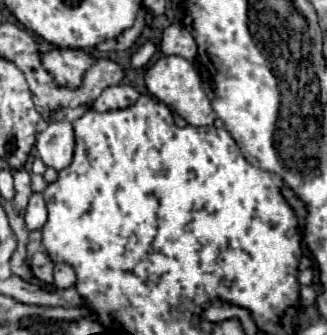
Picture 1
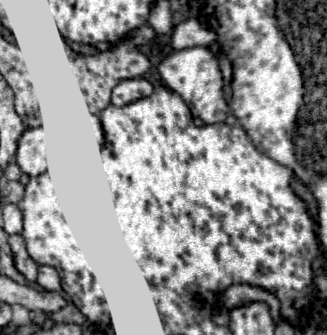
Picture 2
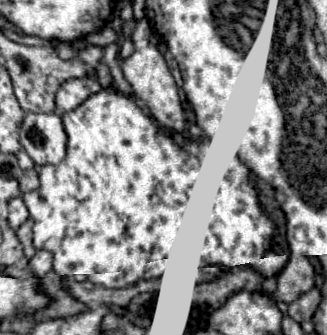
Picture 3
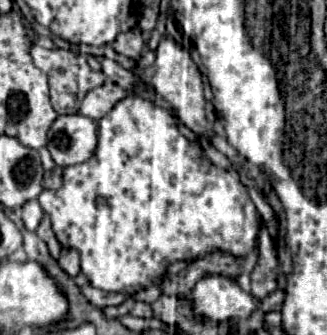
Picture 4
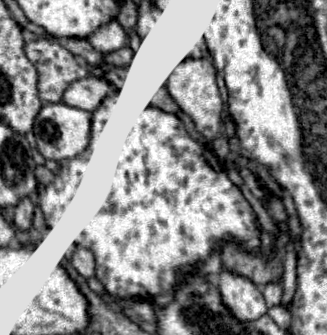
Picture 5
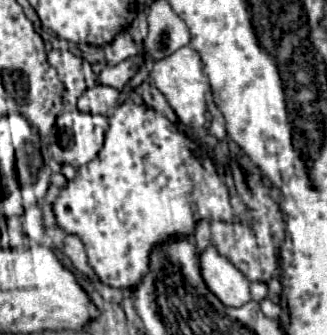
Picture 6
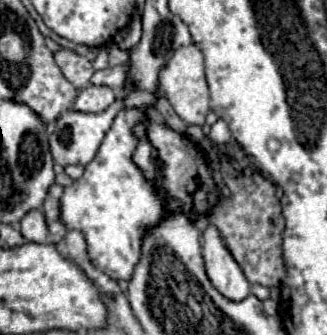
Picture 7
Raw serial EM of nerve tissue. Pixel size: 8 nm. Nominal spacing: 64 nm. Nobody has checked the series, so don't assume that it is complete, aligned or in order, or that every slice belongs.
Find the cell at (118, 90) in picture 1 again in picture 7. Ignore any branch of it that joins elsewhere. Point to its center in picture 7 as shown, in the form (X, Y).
(92, 100)

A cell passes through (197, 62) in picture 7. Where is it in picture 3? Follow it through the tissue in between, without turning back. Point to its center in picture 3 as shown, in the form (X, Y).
(146, 70)

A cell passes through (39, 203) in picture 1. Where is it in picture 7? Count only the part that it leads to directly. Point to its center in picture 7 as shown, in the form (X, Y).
(33, 226)

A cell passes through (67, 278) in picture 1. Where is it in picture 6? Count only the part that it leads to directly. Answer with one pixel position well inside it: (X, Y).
(74, 251)

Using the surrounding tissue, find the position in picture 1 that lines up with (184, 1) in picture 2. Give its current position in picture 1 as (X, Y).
(164, 7)

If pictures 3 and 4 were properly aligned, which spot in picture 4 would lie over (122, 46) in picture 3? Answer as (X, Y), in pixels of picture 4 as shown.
(148, 50)

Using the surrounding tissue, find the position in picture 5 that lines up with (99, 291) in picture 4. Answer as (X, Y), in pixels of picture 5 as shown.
(108, 296)

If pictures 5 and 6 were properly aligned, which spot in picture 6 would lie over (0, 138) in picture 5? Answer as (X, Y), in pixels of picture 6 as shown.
(14, 146)

